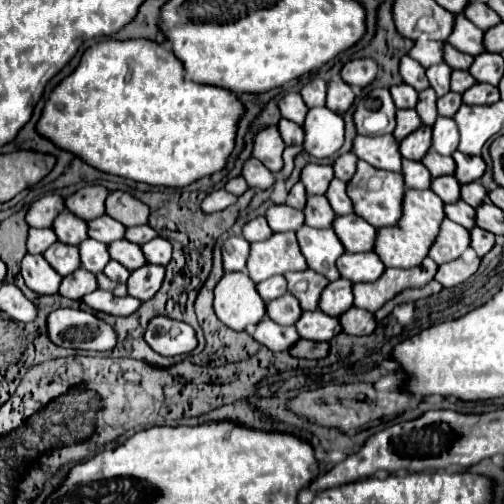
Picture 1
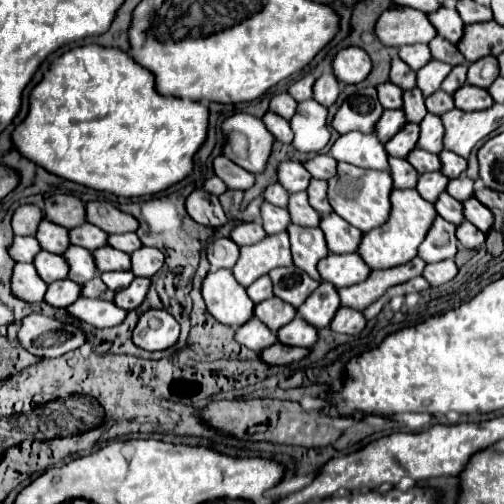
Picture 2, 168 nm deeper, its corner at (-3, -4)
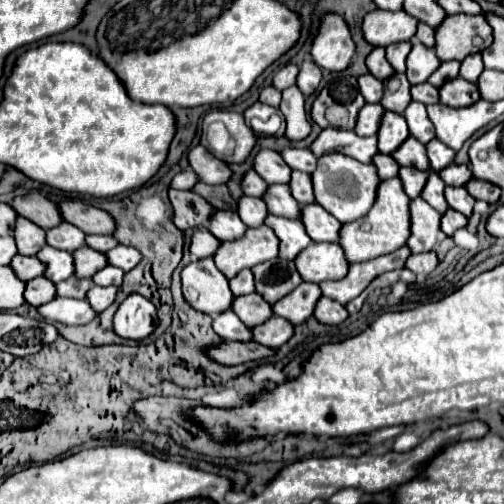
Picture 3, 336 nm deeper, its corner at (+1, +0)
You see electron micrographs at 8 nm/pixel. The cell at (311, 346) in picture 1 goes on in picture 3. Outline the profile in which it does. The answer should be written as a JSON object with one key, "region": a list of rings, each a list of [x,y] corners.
{"region":[[[221,342],[207,346],[205,354],[209,360],[223,364],[223,366],[235,366],[251,360],[261,360],[273,356],[275,350],[257,346],[257,342]]]}

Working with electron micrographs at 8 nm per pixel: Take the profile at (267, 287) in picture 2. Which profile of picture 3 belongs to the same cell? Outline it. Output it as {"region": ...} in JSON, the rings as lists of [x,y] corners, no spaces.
{"region":[[[241,270],[241,272],[237,274],[237,278],[231,278],[231,280],[229,280],[229,288],[231,288],[231,292],[233,292],[235,296],[247,294],[247,292],[255,292],[251,270]]]}

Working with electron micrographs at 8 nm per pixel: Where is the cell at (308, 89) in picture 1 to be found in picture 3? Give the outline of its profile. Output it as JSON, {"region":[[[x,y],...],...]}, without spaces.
{"region":[[[287,64],[287,66],[283,66],[275,76],[273,76],[273,84],[275,84],[275,88],[277,90],[285,90],[285,88],[289,88],[289,86],[293,86],[295,84],[295,80],[297,80],[297,66],[295,64]]]}

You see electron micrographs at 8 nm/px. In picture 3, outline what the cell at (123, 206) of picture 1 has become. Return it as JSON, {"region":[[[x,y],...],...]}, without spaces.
{"region":[[[65,200],[59,204],[59,214],[65,222],[77,226],[85,234],[113,234],[113,218],[81,200]]]}

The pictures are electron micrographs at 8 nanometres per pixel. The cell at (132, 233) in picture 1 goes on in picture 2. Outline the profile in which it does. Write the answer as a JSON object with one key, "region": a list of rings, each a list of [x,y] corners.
{"region":[[[127,232],[127,234],[113,234],[109,238],[109,246],[131,254],[131,252],[139,250],[143,244],[141,244],[141,240],[139,240],[139,236],[135,232]]]}

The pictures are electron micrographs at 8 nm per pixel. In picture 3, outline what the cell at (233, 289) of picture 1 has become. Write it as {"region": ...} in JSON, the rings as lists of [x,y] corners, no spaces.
{"region":[[[211,258],[195,260],[181,270],[181,290],[185,300],[205,314],[221,314],[233,302],[229,282]]]}

